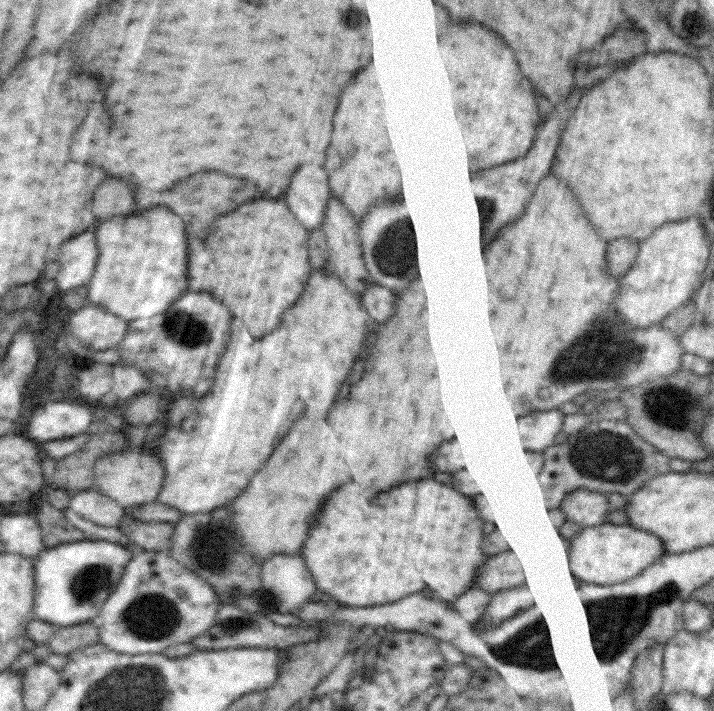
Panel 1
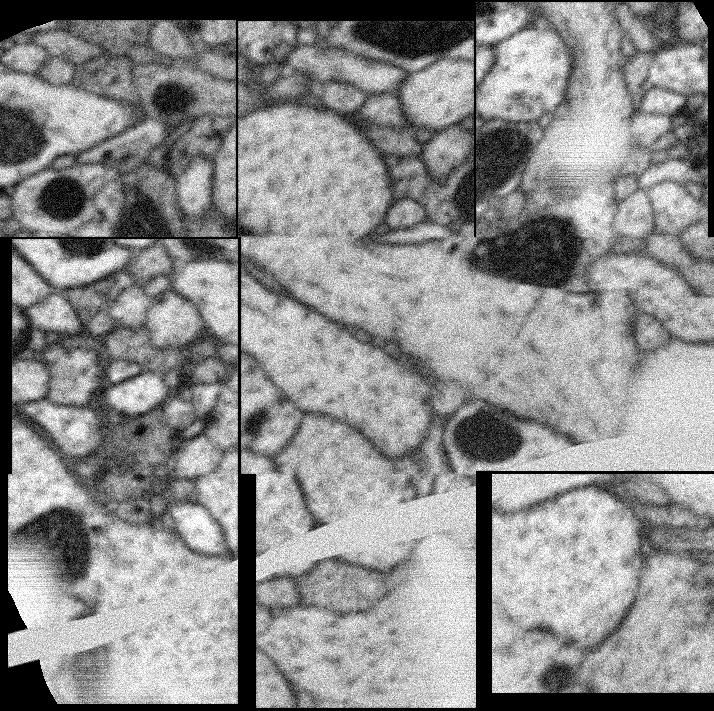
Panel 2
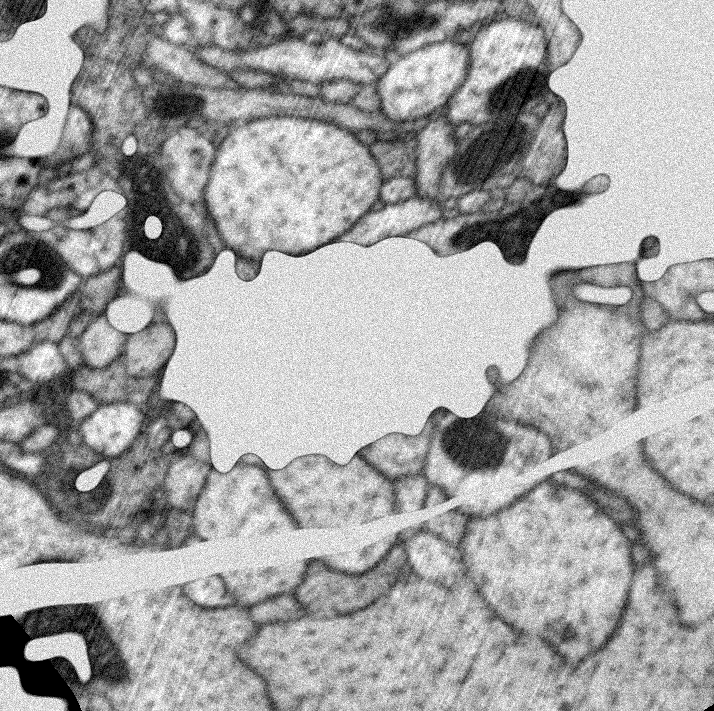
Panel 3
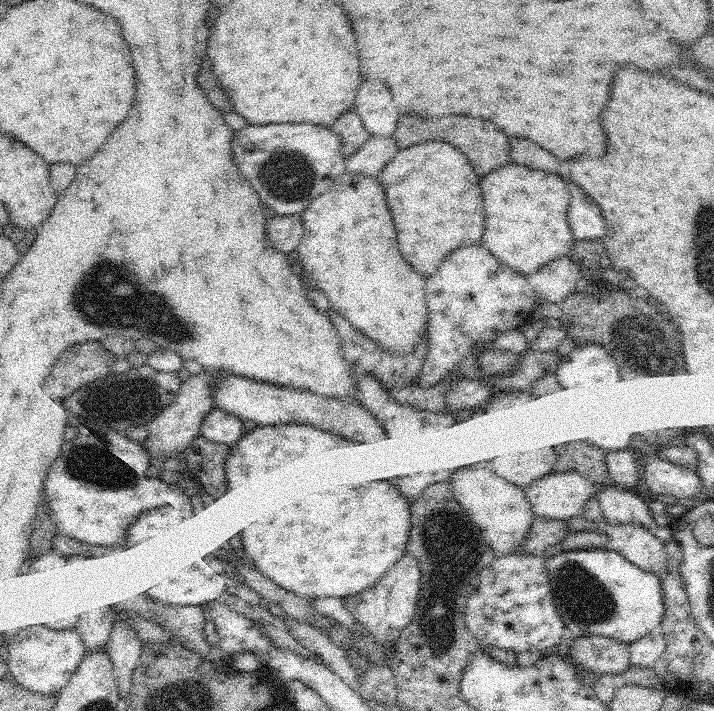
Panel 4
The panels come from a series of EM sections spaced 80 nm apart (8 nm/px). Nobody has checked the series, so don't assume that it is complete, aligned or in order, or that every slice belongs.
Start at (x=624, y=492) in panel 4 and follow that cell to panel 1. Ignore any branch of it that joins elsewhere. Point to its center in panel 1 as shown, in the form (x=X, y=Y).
(x=20, y=534)

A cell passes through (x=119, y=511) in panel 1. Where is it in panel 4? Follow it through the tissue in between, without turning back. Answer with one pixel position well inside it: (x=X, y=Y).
(x=560, y=496)

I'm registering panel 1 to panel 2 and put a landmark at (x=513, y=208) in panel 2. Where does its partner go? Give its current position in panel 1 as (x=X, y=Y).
(x=607, y=402)

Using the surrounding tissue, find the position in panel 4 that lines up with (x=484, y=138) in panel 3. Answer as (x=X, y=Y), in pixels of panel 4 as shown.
(x=115, y=419)

